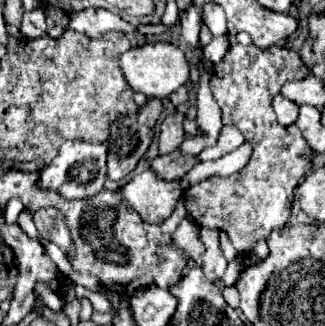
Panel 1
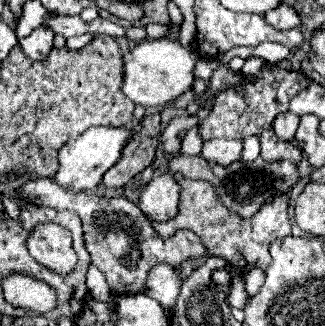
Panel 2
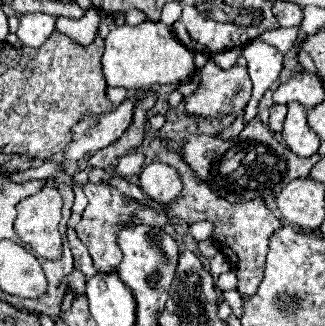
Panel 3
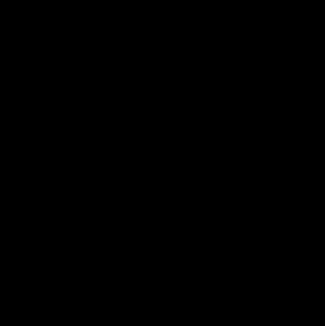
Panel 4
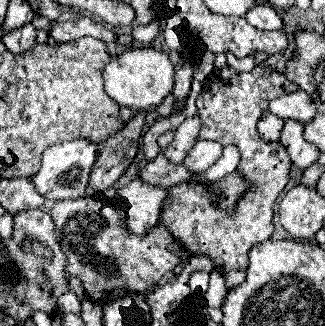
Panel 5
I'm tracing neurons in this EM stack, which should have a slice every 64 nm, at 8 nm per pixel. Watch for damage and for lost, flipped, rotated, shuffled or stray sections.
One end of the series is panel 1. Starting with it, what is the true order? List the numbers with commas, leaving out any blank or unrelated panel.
1, 5, 2, 3

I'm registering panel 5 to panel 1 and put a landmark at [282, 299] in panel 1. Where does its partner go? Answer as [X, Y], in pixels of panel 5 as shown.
[261, 313]

